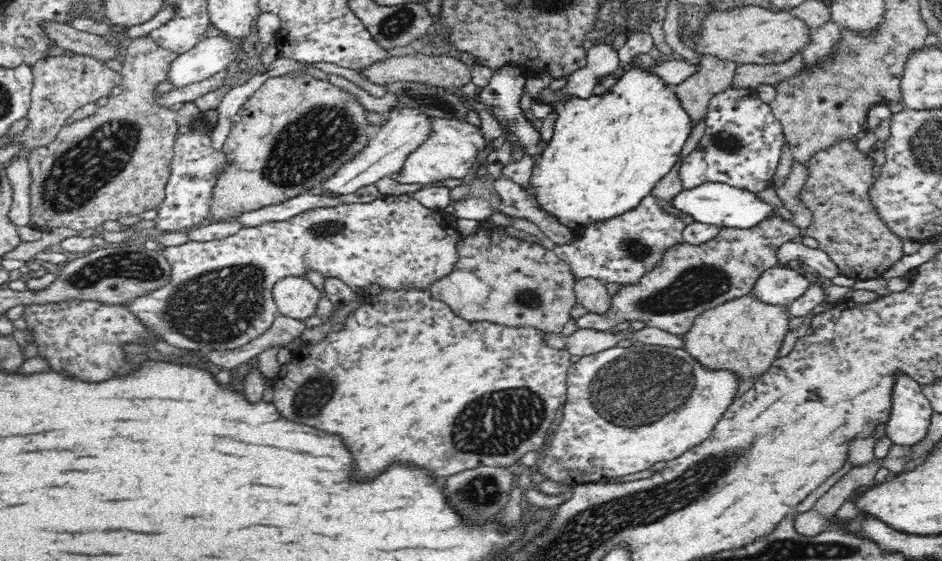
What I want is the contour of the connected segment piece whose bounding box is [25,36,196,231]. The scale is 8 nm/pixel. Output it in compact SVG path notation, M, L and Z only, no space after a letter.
M149 36L132 40L124 56L119 59L122 63L121 93L108 96L98 103L92 115L65 124L50 142L26 150L25 155L31 170L32 218L29 224L32 227L43 231L66 226L72 230L84 231L86 228L95 228L106 220L116 220L120 216L152 210L161 203L176 129L178 126L189 125L196 119L192 117L196 113L192 107L186 106L179 111L172 111L165 106L158 106L153 101L158 94L154 92L154 83L165 80L165 72L176 56L178 54L161 50Z

